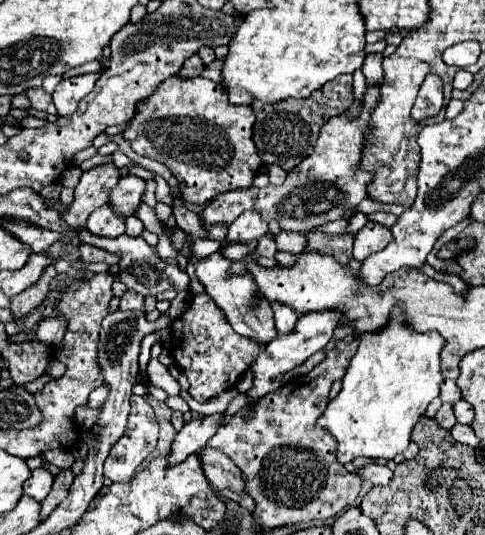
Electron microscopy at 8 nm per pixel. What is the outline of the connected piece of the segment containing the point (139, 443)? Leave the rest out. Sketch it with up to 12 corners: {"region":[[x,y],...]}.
{"region":[[132,394],[127,431],[105,477],[131,481],[159,437],[155,413]]}

